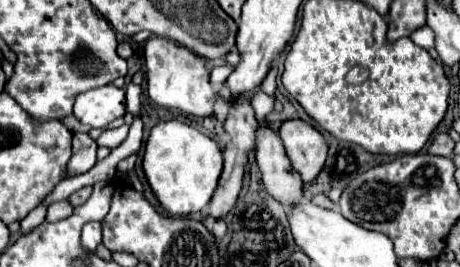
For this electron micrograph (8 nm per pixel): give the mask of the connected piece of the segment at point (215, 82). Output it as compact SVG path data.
M220 65L220 67L214 67L214 69L210 71L210 83L212 83L212 87L214 87L216 91L226 89L226 87L224 87L224 81L226 81L226 77L230 75L230 71L232 71L230 65Z

